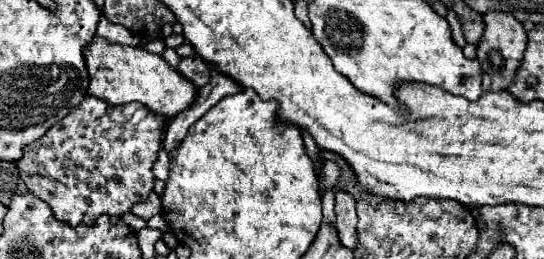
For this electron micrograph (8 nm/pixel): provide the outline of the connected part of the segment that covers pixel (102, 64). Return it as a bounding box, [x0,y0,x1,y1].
[83,36,197,120]

